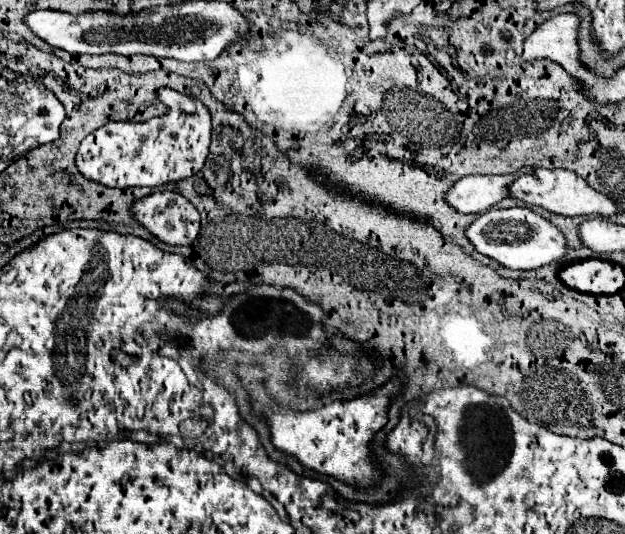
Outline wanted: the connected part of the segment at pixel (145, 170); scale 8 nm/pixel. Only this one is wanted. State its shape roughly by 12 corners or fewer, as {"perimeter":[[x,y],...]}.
{"perimeter":[[169,88],[167,116],[81,142],[85,178],[153,188],[201,170],[207,106]]}

